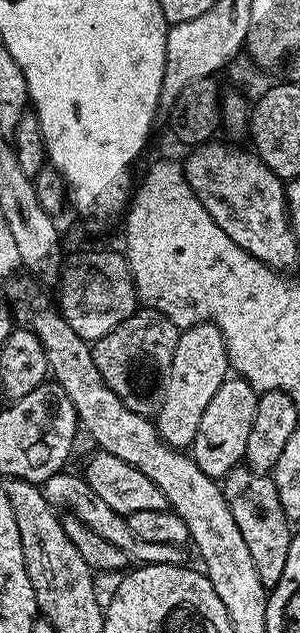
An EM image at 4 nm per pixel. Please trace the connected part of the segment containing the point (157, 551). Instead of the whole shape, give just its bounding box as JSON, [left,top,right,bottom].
[41,471,186,565]

